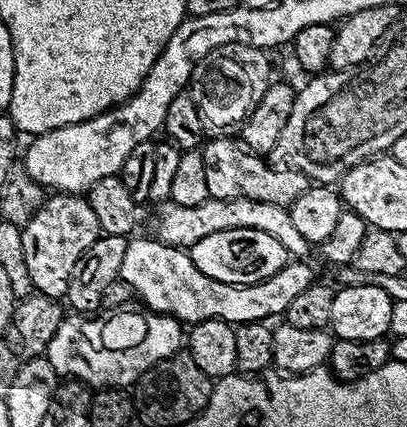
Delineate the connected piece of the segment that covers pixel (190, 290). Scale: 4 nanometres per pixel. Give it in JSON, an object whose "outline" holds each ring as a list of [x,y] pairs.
{"outline":[[[156,237],[129,239],[127,253],[123,253],[123,265],[119,276],[133,291],[134,296],[149,306],[150,312],[171,315],[182,325],[192,325],[218,319],[224,323],[260,323],[272,320],[272,315],[284,316],[285,311],[315,281],[315,275],[305,261],[290,261],[279,273],[258,283],[224,283],[207,277],[195,265],[188,250],[172,247]]]}

